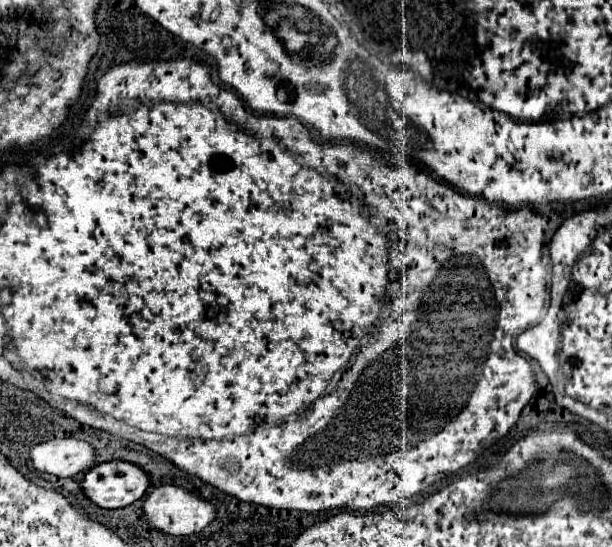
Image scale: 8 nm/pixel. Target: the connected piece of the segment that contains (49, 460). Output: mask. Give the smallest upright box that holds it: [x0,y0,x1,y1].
[29,438,95,478]

